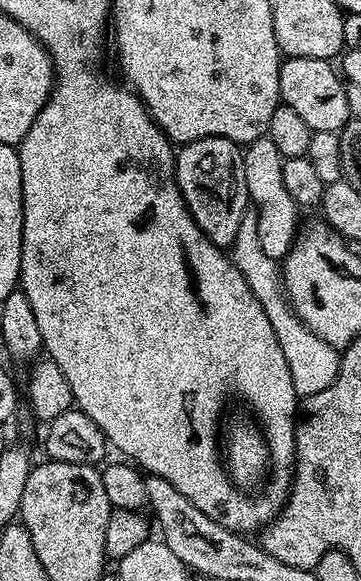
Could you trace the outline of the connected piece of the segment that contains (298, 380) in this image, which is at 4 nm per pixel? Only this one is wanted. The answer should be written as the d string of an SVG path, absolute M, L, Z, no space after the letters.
M246 210L245 216L239 221L239 231L235 233L231 258L239 273L243 273L243 281L251 285L251 293L255 293L259 305L263 305L263 313L267 313L267 321L271 321L275 329L275 341L279 341L279 349L283 349L283 358L287 360L287 369L291 369L291 385L295 385L295 393L298 397L323 393L323 389L327 389L327 385L331 385L339 373L341 351L315 337L315 333L311 333L311 329L299 321L289 306L285 288L281 285L278 260L263 253L256 233L256 221L257 212Z

